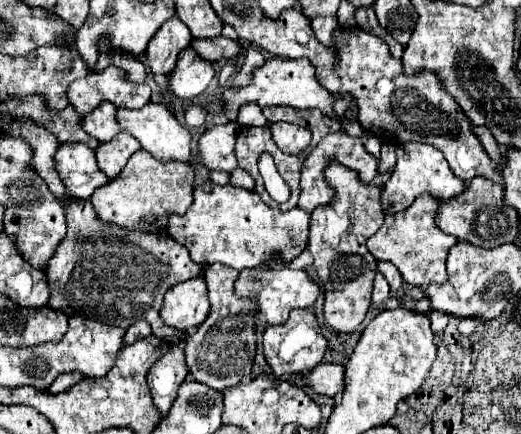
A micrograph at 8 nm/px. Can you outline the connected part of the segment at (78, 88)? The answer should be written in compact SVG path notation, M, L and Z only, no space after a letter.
M108 66L102 72L88 74L74 80L68 88L68 100L74 104L80 116L90 114L102 100L122 108L142 108L150 102L150 86L126 80L126 72L116 66Z

